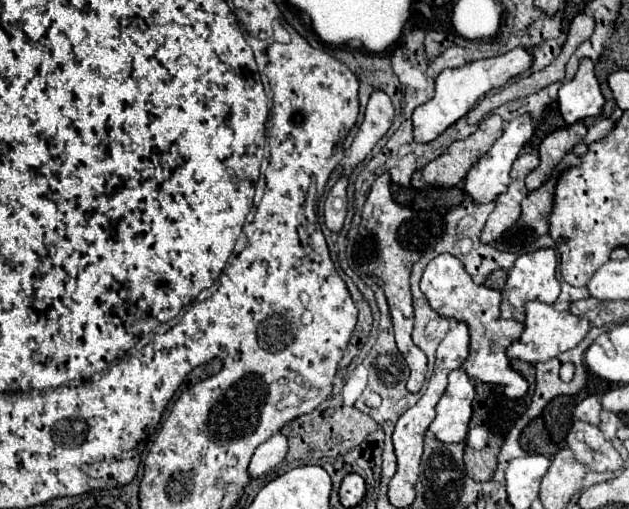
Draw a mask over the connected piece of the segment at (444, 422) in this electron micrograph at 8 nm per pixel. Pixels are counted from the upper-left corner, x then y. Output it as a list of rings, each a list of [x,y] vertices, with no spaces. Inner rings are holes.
[[[463,369],[449,373],[449,385],[439,399],[435,411],[437,417],[429,425],[429,431],[441,443],[461,443],[467,437],[471,419],[471,405],[475,395],[475,383]]]

